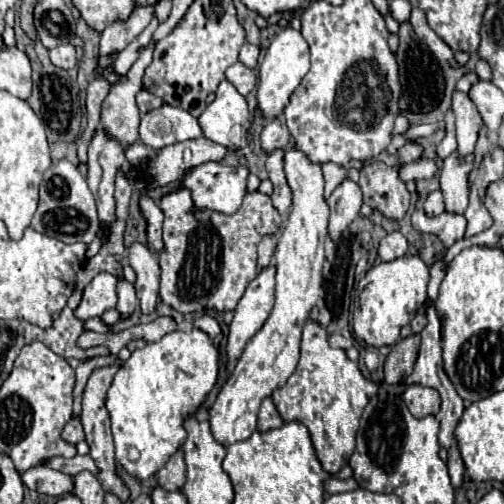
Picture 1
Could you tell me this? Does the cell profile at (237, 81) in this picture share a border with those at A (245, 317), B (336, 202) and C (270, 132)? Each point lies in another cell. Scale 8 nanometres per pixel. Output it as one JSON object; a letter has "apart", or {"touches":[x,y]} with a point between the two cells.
{"A":"apart","B":"apart","C":"apart"}

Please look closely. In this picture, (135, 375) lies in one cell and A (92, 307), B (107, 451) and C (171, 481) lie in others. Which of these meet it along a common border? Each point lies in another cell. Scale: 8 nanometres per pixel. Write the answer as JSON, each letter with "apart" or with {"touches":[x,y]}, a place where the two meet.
{"A":"apart","B":{"touches":[109,415]},"C":{"touches":[167,460]}}

